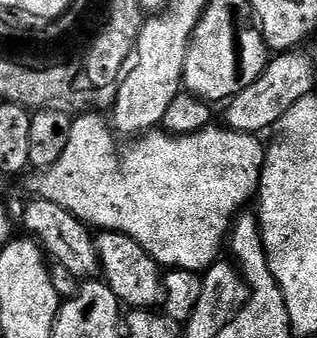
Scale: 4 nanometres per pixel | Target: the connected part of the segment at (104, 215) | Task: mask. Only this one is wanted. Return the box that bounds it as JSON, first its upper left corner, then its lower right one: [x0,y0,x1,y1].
[39,112,266,274]

